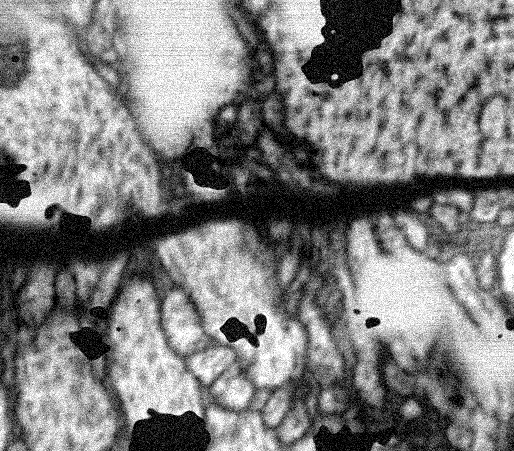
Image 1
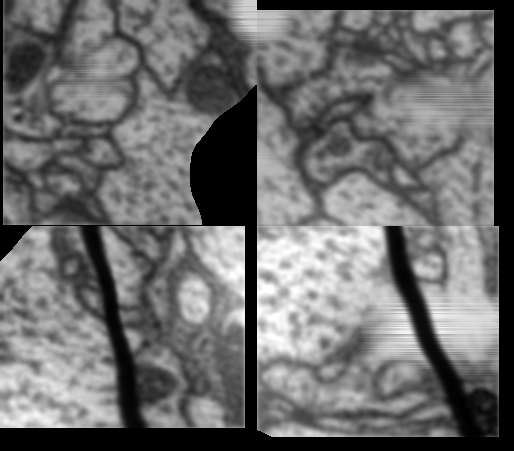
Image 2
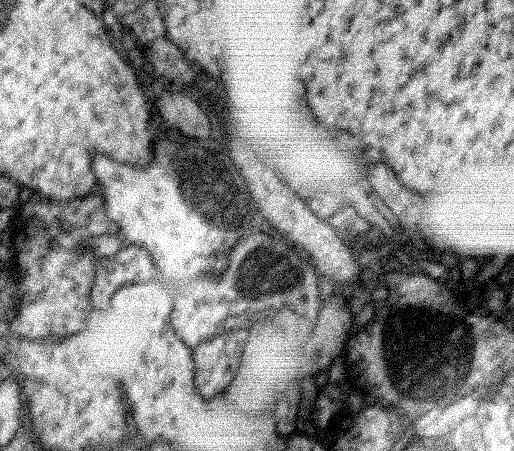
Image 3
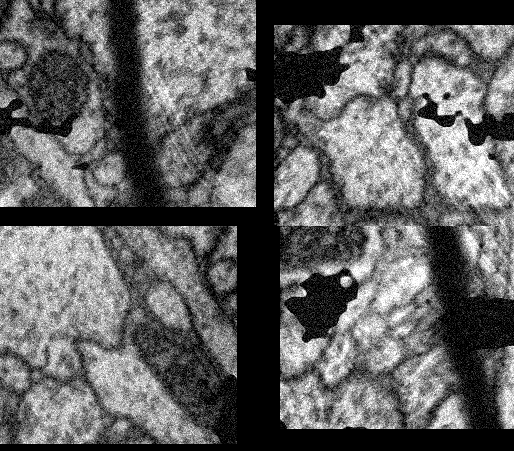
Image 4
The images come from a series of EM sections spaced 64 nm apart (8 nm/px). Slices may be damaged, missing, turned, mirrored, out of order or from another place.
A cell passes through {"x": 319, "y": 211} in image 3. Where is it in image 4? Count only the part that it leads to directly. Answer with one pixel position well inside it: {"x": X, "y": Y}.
{"x": 113, "y": 168}

